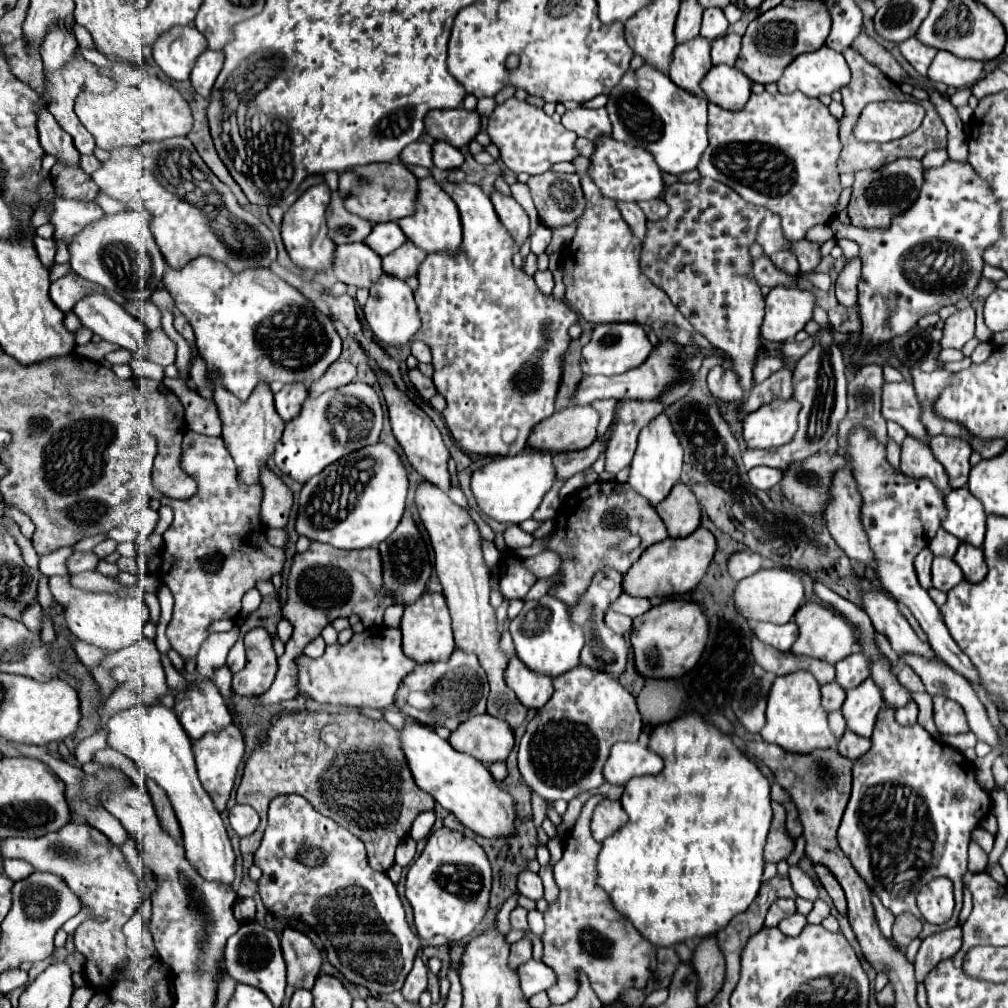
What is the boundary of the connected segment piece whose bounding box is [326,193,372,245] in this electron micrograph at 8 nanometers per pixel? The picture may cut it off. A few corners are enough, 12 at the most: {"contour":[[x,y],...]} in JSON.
{"contour":[[338,193],[326,209],[328,237],[336,245],[364,241],[368,221],[344,209]]}

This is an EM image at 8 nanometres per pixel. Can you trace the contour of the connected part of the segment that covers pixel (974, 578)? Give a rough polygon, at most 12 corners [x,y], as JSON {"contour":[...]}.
{"contour":[[960,543],[954,561],[970,583],[988,573],[982,549]]}

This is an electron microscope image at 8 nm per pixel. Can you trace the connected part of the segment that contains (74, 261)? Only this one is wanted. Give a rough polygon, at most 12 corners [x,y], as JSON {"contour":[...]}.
{"contour":[[150,211],[104,215],[68,245],[80,277],[152,297],[166,261]]}

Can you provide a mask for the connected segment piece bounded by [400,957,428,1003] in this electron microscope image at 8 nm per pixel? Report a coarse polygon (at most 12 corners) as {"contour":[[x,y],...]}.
{"contour":[[420,957],[406,977],[400,993],[406,1001],[418,1003],[426,989],[428,967]]}

